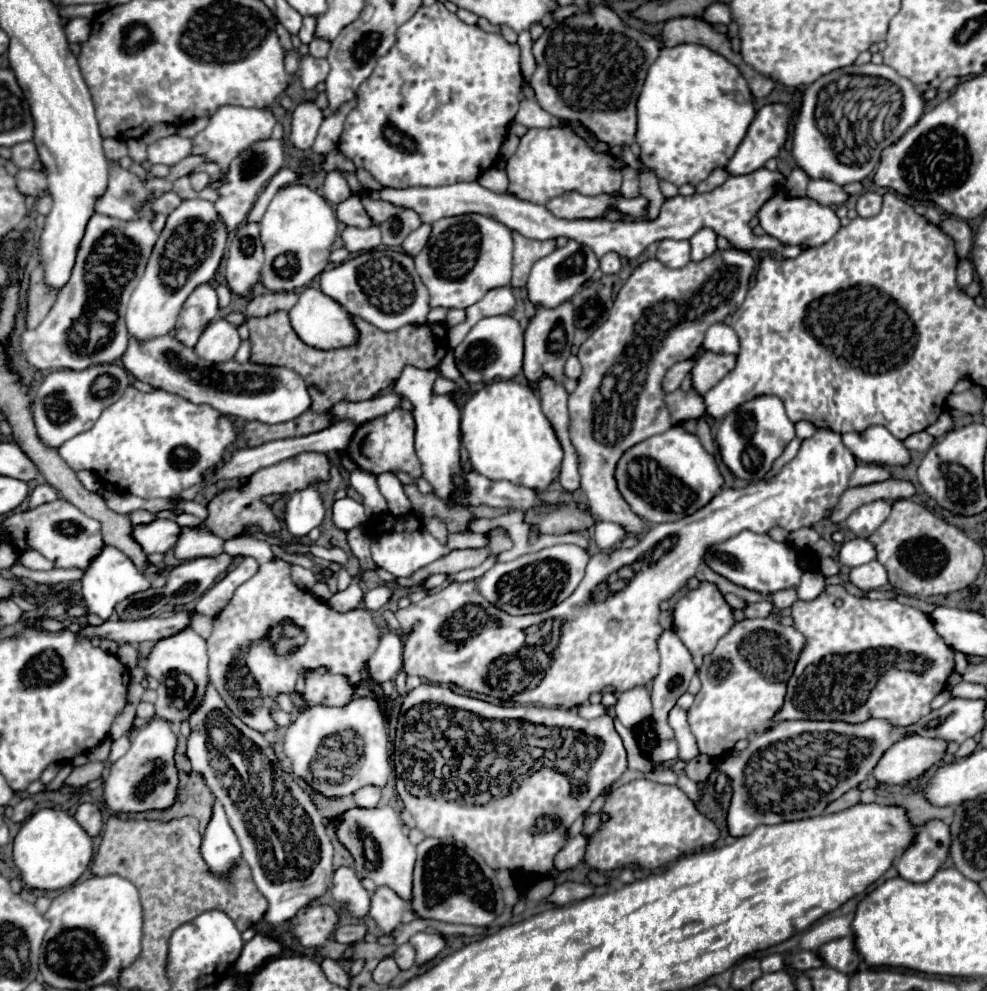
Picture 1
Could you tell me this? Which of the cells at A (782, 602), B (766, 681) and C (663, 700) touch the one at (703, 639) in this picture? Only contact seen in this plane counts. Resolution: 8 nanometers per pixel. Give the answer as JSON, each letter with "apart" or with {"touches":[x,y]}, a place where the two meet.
{"A":"apart","B":{"touches":[716,645]},"C":{"touches":[685,647]}}

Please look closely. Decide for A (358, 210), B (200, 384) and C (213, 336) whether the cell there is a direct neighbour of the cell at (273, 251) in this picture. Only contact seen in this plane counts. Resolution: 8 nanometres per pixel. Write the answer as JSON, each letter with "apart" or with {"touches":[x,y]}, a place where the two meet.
{"A":{"touches":[336,216]},"B":"apart","C":"apart"}

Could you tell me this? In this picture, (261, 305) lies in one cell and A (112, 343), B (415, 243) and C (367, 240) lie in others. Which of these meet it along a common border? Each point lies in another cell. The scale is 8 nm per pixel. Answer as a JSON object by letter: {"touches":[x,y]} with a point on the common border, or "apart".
{"A":"apart","B":"apart","C":"apart"}

